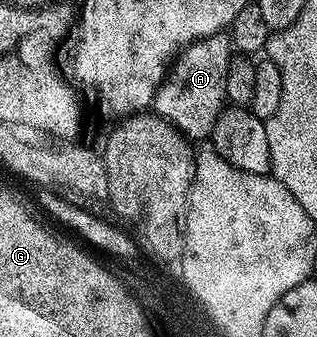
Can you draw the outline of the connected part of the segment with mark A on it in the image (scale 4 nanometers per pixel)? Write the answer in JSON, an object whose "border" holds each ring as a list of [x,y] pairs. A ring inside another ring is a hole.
{"border":[[[226,34],[210,36],[207,40],[190,45],[181,53],[173,72],[154,96],[153,111],[191,142],[209,141],[214,135],[214,127],[228,107],[228,76],[232,63],[230,52],[231,37]]]}

